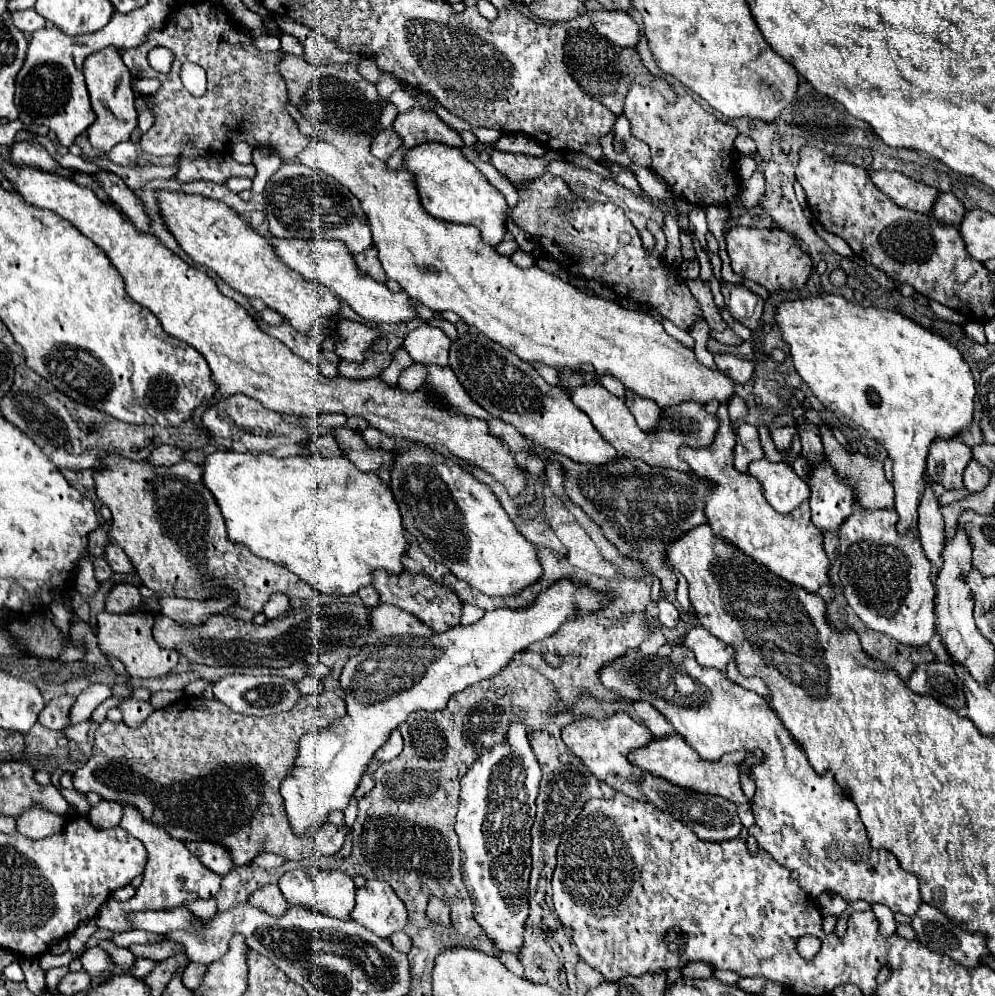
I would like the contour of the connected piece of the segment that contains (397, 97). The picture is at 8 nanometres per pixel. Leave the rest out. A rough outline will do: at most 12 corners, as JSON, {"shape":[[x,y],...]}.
{"shape":[[403,89],[390,96],[399,113],[415,106],[434,112],[434,103],[428,98],[415,100]]}

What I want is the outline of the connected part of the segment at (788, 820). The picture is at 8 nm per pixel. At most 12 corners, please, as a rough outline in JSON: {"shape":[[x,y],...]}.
{"shape":[[688,647],[640,657],[706,761],[762,751],[748,829],[800,887],[914,915],[918,879],[760,695]]}

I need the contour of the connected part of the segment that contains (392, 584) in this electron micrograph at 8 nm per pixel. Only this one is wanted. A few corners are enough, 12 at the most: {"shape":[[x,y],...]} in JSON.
{"shape":[[376,571],[388,603],[434,633],[460,625],[464,603],[424,573]]}

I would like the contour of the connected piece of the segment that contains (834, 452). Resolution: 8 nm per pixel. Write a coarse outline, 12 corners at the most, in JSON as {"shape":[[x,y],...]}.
{"shape":[[822,427],[824,453],[858,491],[858,509],[890,509],[892,483],[882,463],[846,455]]}

